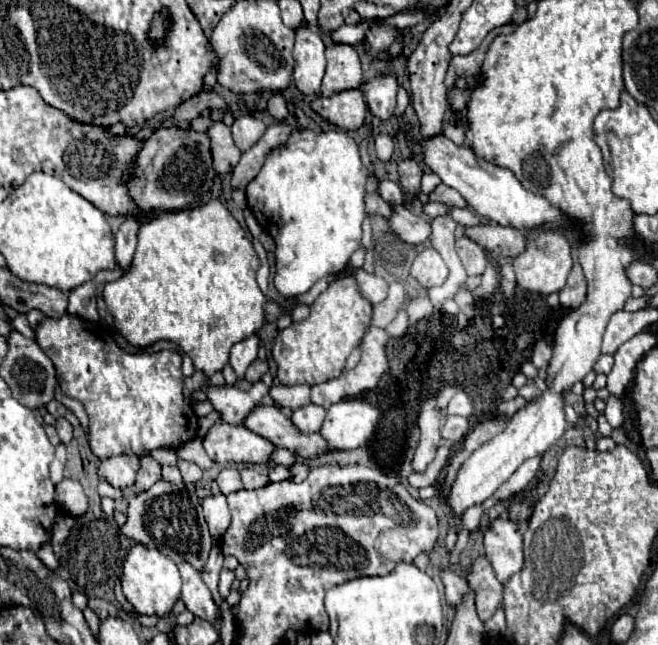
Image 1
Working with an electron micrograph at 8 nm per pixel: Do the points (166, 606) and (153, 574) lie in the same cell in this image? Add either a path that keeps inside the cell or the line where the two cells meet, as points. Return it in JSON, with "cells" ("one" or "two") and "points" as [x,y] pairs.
{"cells":"one","points":[[163,589]]}

